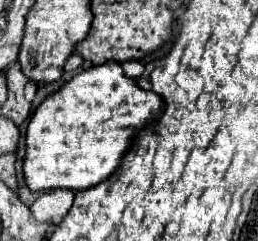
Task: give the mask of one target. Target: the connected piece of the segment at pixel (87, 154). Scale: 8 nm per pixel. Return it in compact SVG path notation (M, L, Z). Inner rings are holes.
M116 61L90 67L48 95L34 111L26 129L26 155L22 163L30 191L90 189L110 177L130 147L134 135L162 113L164 103L154 91L144 91L124 77Z

